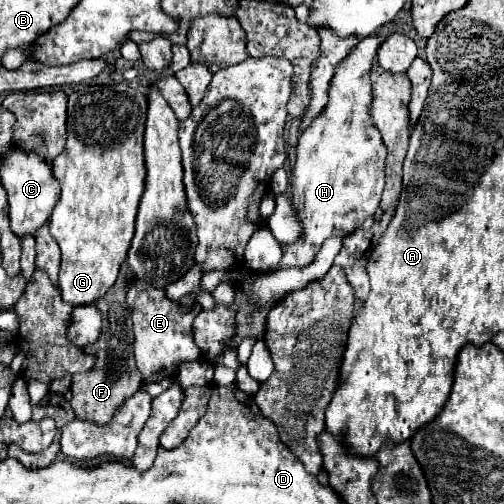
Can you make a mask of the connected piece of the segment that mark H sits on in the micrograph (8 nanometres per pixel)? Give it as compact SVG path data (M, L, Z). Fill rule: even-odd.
M368 35L358 41L334 71L328 105L300 135L292 171L292 201L302 219L304 237L294 245L284 245L284 263L280 269L312 263L326 239L350 235L378 209L384 189L386 147L380 131L370 121L370 69L380 45L380 35Z

